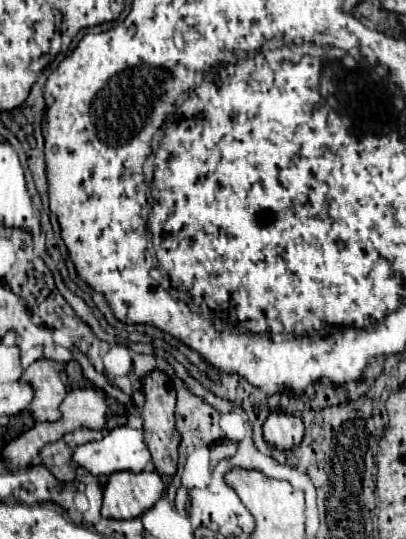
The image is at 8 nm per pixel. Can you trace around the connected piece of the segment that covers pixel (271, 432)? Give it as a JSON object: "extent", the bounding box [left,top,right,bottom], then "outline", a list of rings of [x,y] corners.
{"extent":[264,408,304,448],"outline":[[[274,408],[264,422],[264,438],[266,442],[278,448],[294,448],[300,444],[304,436],[304,422],[300,416],[286,414],[282,408]]]}

